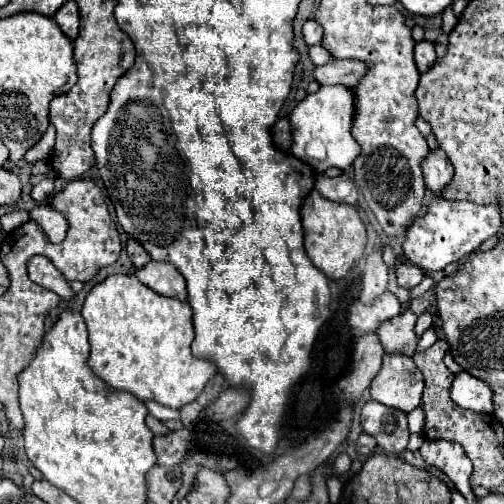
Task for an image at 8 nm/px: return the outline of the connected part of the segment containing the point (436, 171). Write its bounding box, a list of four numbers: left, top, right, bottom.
[423,148,453,196]

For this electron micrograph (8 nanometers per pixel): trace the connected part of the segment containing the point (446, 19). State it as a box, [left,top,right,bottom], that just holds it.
[442,6,458,34]

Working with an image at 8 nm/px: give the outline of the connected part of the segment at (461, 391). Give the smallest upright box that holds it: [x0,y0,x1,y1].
[451,372,493,414]

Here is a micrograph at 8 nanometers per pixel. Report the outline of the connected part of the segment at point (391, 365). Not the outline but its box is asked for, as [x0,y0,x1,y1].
[371,354,423,412]

